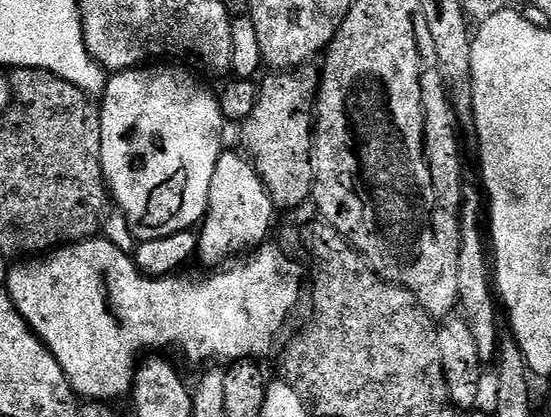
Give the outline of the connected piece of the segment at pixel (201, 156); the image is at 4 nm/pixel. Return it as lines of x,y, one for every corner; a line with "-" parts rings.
156,66
130,68
127,72
117,72
109,75
104,85
102,99
99,101
100,121
102,122
102,170
104,171
104,178
115,207
128,217
128,225
132,228
132,235
137,241
166,238
175,232
186,232
195,229
197,225
203,221
205,214
208,213
210,178
214,178
214,166
218,162
222,151
222,145
220,145
220,131
226,127
224,115
220,113
220,101
217,93
215,91
207,92
207,90
192,77
195,75
193,75
187,67
152,67

